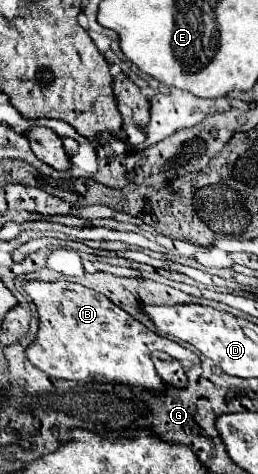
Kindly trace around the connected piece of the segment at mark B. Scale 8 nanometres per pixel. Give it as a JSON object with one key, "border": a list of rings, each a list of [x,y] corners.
{"border":[[[31,280],[23,282],[23,290],[35,302],[39,312],[39,332],[37,338],[25,348],[25,356],[27,360],[33,360],[37,368],[61,368],[65,380],[129,384],[143,386],[147,390],[163,390],[167,384],[157,376],[151,352],[161,350],[181,362],[199,362],[191,350],[169,338],[157,336],[103,294],[81,284],[67,280]]]}

